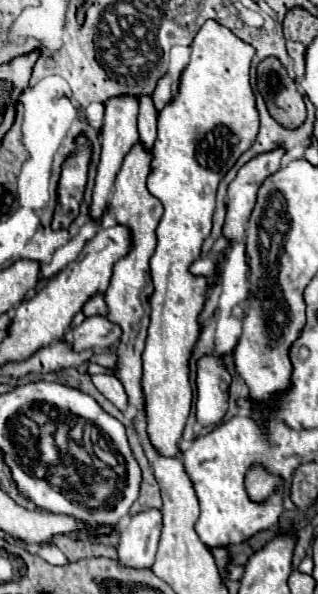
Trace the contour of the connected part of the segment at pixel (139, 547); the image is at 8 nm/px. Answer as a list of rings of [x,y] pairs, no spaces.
[[[146,509],[124,519],[118,561],[128,567],[152,567],[160,539],[160,509]]]

